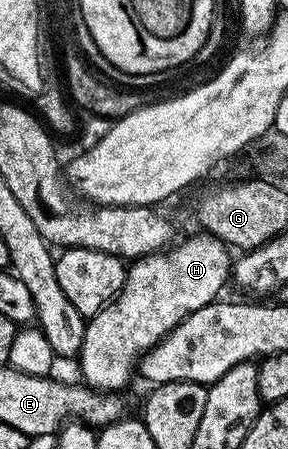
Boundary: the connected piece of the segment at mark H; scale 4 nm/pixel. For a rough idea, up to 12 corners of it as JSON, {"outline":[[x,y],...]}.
{"outline":[[197,235],[138,257],[87,319],[89,387],[121,393],[145,352],[221,297],[231,249]]}

